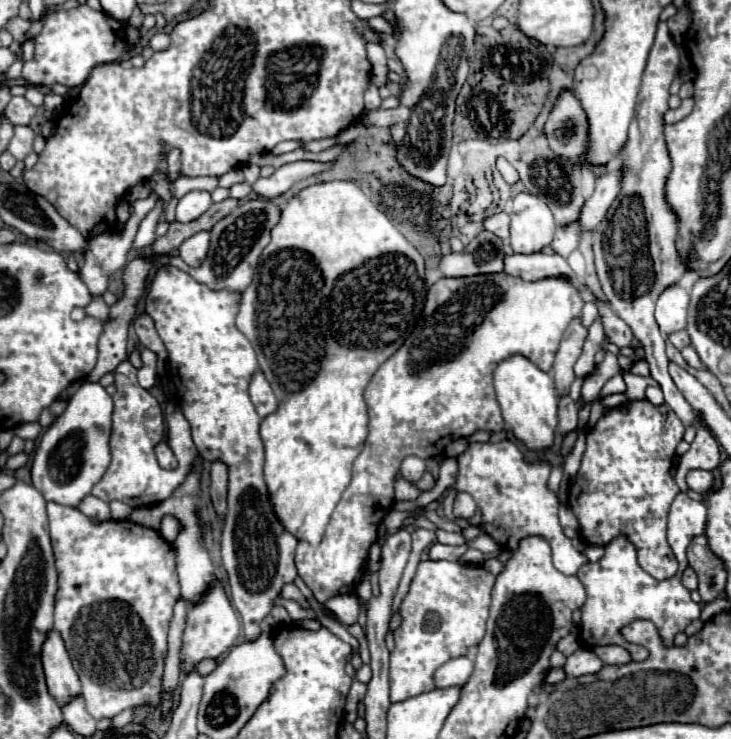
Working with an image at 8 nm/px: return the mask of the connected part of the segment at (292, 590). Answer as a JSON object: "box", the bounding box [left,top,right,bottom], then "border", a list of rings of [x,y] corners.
{"box":[279,584,307,606],"border":[[[285,584],[285,586],[281,588],[279,596],[281,596],[281,598],[291,598],[291,600],[299,602],[301,606],[307,606],[307,602],[305,602],[305,596],[299,592],[299,588],[297,588],[295,584]]]}

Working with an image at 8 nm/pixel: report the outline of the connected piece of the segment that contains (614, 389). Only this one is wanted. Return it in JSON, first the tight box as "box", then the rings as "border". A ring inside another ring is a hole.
{"box":[599,369,626,399],"border":[[[621,369],[621,371],[611,378],[602,388],[601,393],[599,395],[599,399],[602,399],[610,394],[624,392],[623,390],[623,375],[626,370]]]}

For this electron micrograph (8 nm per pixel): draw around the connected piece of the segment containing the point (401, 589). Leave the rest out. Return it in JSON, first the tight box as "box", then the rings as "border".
{"box":[391,528,437,615],"border":[[[423,528],[415,530],[411,534],[411,538],[412,538],[411,554],[407,566],[405,567],[405,570],[403,572],[401,581],[399,583],[397,593],[394,596],[391,615],[395,614],[395,612],[398,611],[402,600],[408,593],[410,583],[416,573],[417,566],[420,562],[420,558],[423,551],[437,540],[434,531]]]}

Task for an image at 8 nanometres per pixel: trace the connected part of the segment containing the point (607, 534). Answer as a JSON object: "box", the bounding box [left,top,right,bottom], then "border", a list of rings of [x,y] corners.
{"box":[569,398,685,580],"border":[[[647,398],[625,400],[615,408],[607,408],[599,422],[587,434],[587,448],[581,460],[577,478],[569,490],[569,506],[579,520],[581,536],[589,544],[607,546],[615,536],[625,536],[637,550],[639,566],[651,576],[663,580],[671,578],[677,570],[675,556],[667,544],[667,514],[673,498],[679,494],[679,486],[669,474],[675,458],[675,446],[681,442],[685,426],[675,418],[675,412],[667,406],[655,406]]]}

